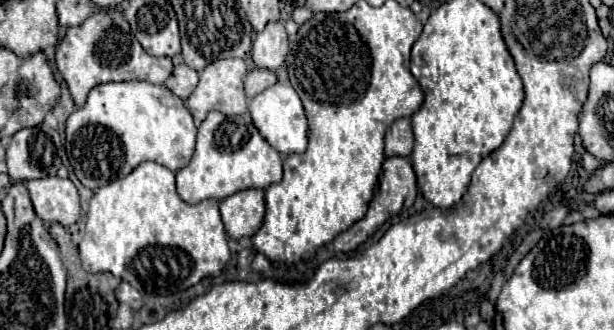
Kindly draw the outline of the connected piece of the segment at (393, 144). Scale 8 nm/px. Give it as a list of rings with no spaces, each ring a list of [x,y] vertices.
[[[397,119],[385,133],[385,155],[393,157],[393,155],[401,155],[401,157],[409,157],[413,151],[413,129],[411,129],[411,121],[409,119]]]

